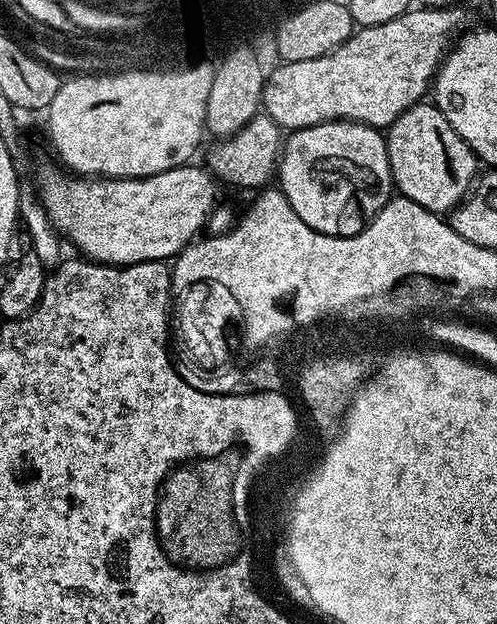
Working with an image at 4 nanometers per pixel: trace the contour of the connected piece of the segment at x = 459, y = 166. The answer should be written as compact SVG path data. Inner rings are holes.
M418 103L403 111L388 126L385 146L396 192L438 215L448 214L465 200L479 173L471 147L432 103Z

